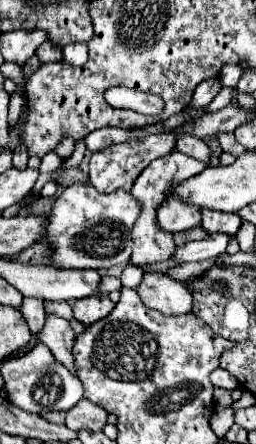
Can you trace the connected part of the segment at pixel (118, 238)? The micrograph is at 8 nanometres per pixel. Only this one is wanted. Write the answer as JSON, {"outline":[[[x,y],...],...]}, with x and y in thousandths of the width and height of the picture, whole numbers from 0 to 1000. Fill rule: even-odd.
{"outline":[[[277,417],[262,421],[207,457],[207,471],[184,489],[184,511],[168,525],[176,552],[199,561],[191,592],[215,606],[418,606],[441,597],[488,597],[512,579],[512,511],[543,489],[543,453],[465,426],[441,435],[387,435],[363,417]]]}

